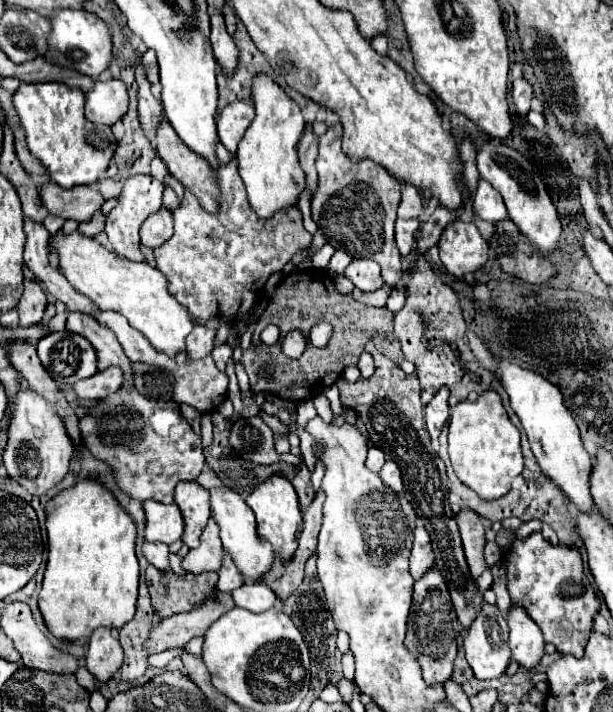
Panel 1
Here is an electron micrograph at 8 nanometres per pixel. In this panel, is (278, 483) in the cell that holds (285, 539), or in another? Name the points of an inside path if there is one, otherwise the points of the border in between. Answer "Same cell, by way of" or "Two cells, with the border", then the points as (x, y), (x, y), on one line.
Same cell, by way of (282, 511)

